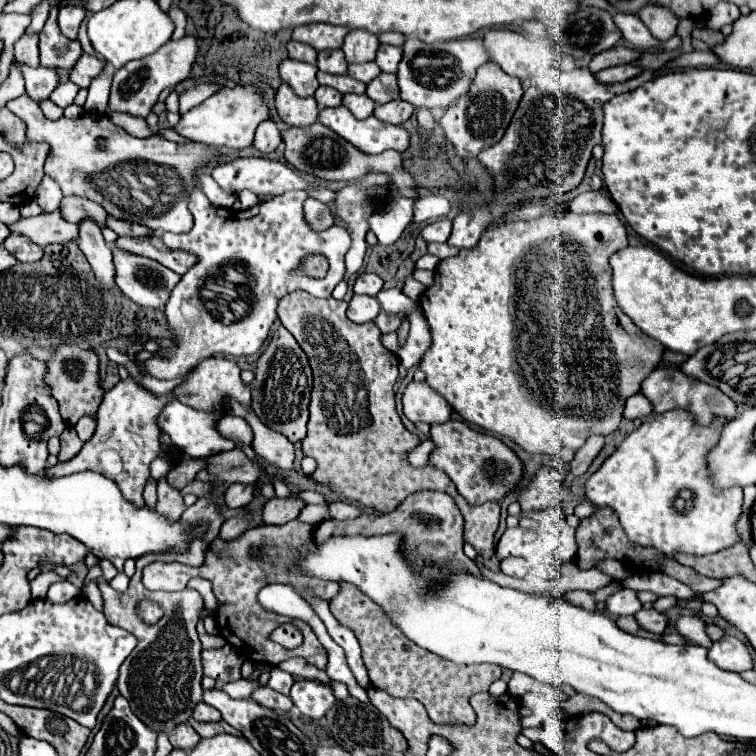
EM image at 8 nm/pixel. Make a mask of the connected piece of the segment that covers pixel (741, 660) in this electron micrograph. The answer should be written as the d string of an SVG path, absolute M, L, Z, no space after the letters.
M723 636L721 640L717 640L709 650L709 658L719 668L729 672L743 672L753 668L753 660L747 646L733 636Z

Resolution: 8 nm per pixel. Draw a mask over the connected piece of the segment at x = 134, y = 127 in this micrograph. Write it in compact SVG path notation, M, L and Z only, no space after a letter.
M107 114L109 116L109 120L113 120L117 126L121 126L123 130L127 130L129 134L133 134L133 136L139 136L139 134L147 134L147 136L151 136L153 134L153 130L145 124L145 120L143 118L137 118L137 116L129 116L129 114Z

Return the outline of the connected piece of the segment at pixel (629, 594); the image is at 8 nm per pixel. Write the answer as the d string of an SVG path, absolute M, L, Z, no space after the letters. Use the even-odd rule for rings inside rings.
M629 588L617 590L613 596L609 596L609 600L605 604L607 604L607 612L611 616L625 616L625 614L635 614L637 610L641 610L637 592L629 590Z

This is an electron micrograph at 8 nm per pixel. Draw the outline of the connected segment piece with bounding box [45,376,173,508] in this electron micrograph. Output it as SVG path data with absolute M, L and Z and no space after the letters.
M131 376L127 380L121 380L113 390L105 392L103 402L97 410L95 434L83 444L81 452L69 462L59 462L47 468L45 476L59 478L73 472L93 470L113 480L121 488L121 494L125 494L125 500L129 500L131 504L137 504L137 508L143 508L145 506L143 488L151 476L149 464L161 452L161 438L159 438L161 432L155 420L169 398L173 398L173 392L163 396L153 396L151 392L137 386Z

